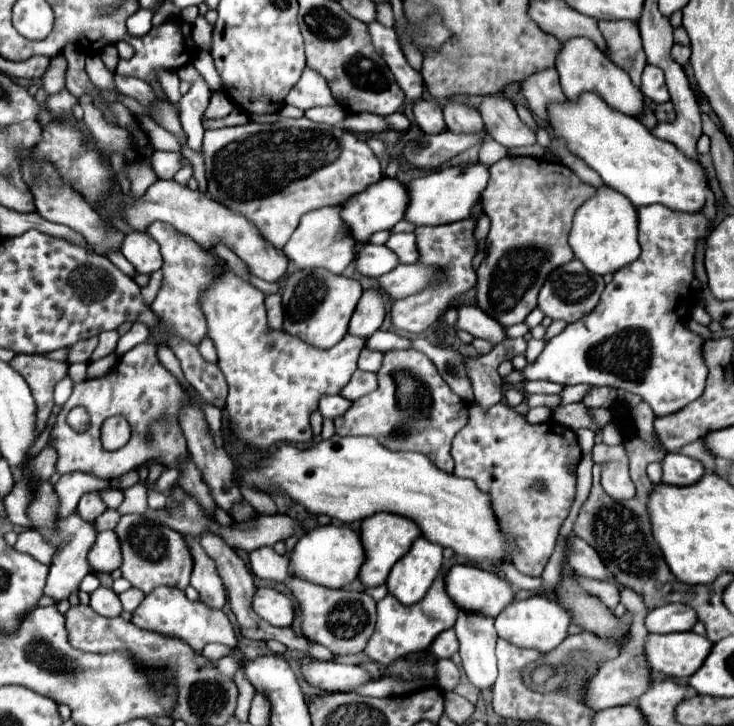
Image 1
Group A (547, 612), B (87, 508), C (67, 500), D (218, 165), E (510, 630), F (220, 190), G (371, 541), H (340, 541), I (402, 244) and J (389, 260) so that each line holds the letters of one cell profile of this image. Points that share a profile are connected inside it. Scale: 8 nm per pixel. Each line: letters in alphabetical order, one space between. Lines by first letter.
A E
B
C
D F
G
H
I
J

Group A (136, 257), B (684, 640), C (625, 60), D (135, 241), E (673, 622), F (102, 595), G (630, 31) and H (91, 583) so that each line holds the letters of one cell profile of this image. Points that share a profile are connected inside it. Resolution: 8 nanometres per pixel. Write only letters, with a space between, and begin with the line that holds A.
A D
B
C G
E
F
H

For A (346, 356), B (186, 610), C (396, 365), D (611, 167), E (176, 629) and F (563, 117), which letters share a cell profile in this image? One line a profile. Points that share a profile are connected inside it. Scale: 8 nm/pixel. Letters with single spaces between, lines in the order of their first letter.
A
B E
C
D F

